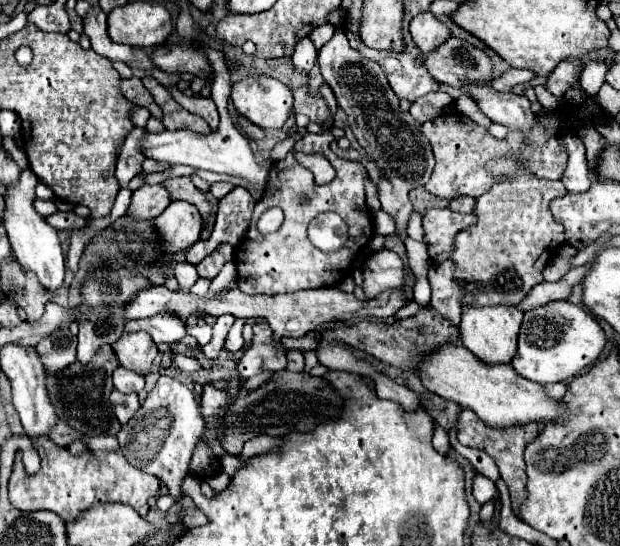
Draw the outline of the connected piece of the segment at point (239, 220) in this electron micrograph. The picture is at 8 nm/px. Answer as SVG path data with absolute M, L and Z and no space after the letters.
M235 186L229 194L225 194L219 200L217 220L215 220L215 228L211 236L207 240L195 242L187 250L187 260L191 264L199 264L205 256L215 252L221 244L237 246L245 238L253 206L255 206L253 196L241 186Z

